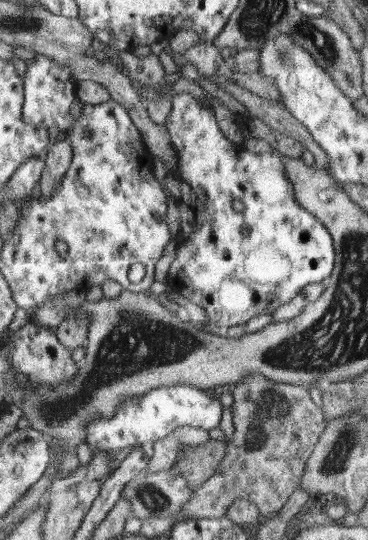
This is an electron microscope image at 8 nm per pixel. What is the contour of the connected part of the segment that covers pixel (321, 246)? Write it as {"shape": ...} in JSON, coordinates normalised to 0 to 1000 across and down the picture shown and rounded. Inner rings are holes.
{"shape":[[[495,170],[470,181],[465,209],[459,209],[451,220],[448,231],[465,246],[476,278],[486,285],[486,315],[473,326],[489,335],[492,346],[492,367],[481,374],[489,398],[478,398],[492,407],[481,478],[454,513],[454,524],[465,539],[508,550],[519,559],[557,574],[568,598],[625,607],[641,602],[660,602],[677,591],[701,585],[734,589],[742,574],[791,557],[791,552],[799,552],[813,543],[813,537],[823,535],[823,530],[861,524],[878,520],[883,513],[897,513],[899,500],[908,494],[908,456],[905,443],[897,437],[897,430],[886,426],[886,420],[799,372],[796,346],[791,346],[791,339],[774,328],[769,302],[764,300],[764,287],[774,285],[769,267],[747,265],[745,283],[709,287],[674,283],[658,270],[658,265],[630,265],[606,250],[606,243],[590,231],[590,220],[584,220],[584,209],[576,204],[582,202],[557,200],[549,189],[541,183],[530,183],[519,172]],[[639,372],[660,376],[660,391],[639,387]],[[660,417],[677,422],[671,435],[660,435]]]}

